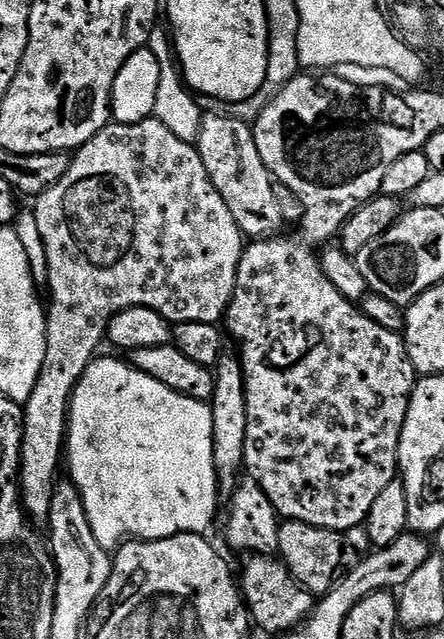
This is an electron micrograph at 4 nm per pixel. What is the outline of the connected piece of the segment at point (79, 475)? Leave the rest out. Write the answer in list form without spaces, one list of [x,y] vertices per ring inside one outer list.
[[[97,356],[94,367],[89,368],[86,381],[92,384],[92,398],[88,405],[71,406],[68,415],[68,427],[66,430],[66,473],[67,476],[78,487],[82,495],[82,503],[86,507],[86,515],[90,519],[90,527],[94,531],[94,539],[102,543],[102,547],[109,551],[115,551],[125,544],[129,539],[142,541],[157,541],[173,537],[179,533],[207,534],[212,520],[216,517],[216,497],[218,498],[218,482],[216,479],[216,468],[214,467],[214,419],[212,418],[212,407],[207,401],[199,401],[193,397],[182,395],[166,383],[158,383],[158,379],[150,379],[150,375],[142,375],[132,364],[124,365],[115,361],[112,357]]]

